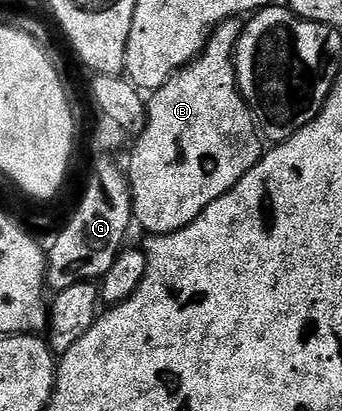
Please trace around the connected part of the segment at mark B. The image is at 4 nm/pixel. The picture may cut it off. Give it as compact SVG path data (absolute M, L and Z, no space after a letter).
M236 18L218 24L203 51L180 68L158 88L147 104L147 125L134 141L131 161L126 161L127 181L131 184L131 211L136 225L150 235L173 234L189 226L217 198L221 198L255 163L263 159L264 141L251 114L251 109L243 101L239 91L239 80L235 76L235 48L243 33L244 21Z

